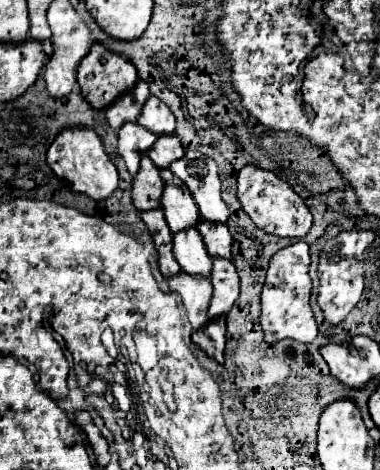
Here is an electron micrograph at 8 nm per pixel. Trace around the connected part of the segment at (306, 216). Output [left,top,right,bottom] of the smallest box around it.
[238,166,312,238]

